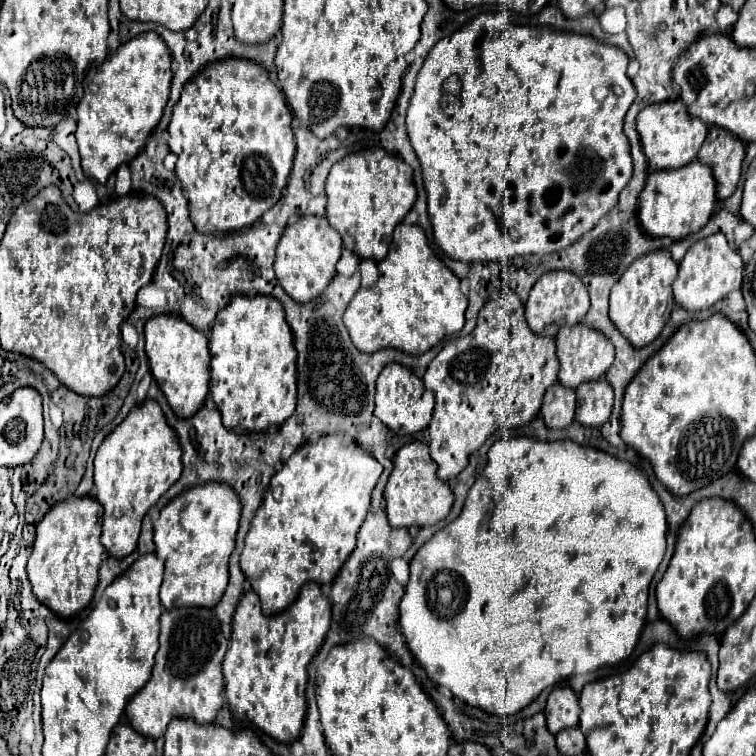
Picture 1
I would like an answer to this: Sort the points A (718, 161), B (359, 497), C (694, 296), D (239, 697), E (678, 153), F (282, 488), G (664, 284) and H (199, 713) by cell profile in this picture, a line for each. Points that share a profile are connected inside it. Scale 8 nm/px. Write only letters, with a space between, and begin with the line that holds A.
A
B F
C
D
E
G
H

